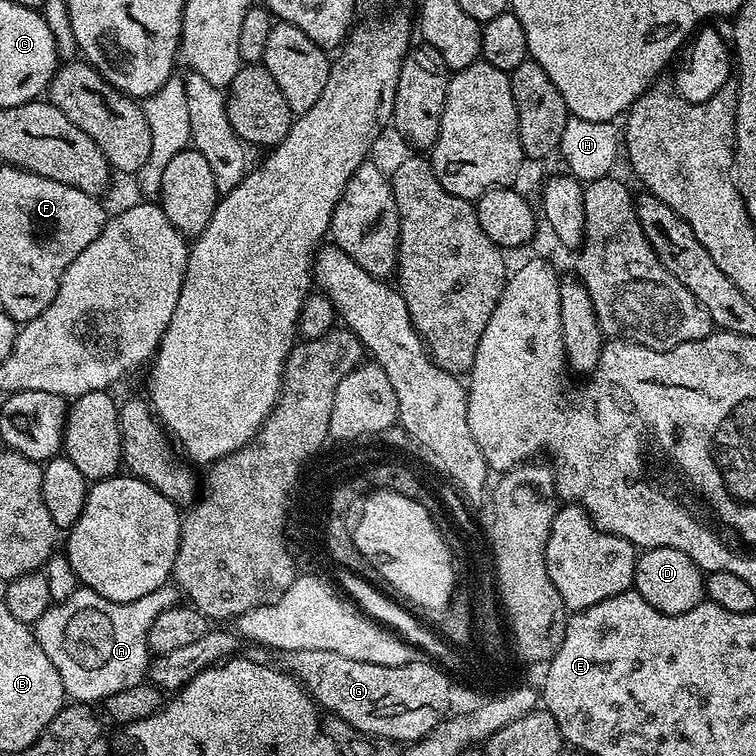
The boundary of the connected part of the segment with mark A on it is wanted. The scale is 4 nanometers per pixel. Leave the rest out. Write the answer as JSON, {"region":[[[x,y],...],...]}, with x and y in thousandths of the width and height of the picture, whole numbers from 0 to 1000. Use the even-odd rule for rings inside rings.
{"region":[[[102,775],[93,791],[70,798],[67,804],[50,817],[45,827],[48,848],[61,860],[61,870],[71,876],[71,886],[82,897],[86,922],[95,929],[136,929],[143,921],[155,918],[167,909],[177,907],[192,898],[198,877],[196,840],[198,828],[209,812],[234,803],[235,783],[231,776],[218,775],[204,780],[204,786],[192,786],[189,791],[177,791],[177,796],[157,799],[135,791],[124,780]]]}

